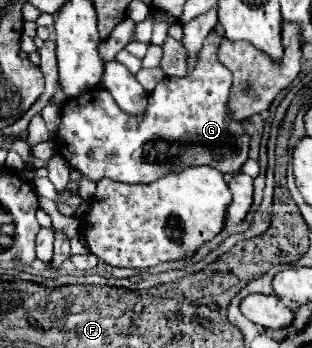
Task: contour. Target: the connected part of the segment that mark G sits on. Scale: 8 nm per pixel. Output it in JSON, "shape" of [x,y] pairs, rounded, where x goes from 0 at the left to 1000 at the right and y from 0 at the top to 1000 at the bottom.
{"shape":[[[689,92],[670,98],[651,115],[651,138],[631,155],[612,218],[516,230],[497,264],[478,270],[471,333],[458,333],[458,345],[420,345],[420,333],[381,322],[381,305],[337,253],[285,259],[266,276],[208,293],[196,310],[196,362],[183,379],[183,431],[196,448],[228,483],[266,494],[298,523],[356,511],[407,529],[478,529],[522,511],[535,494],[580,494],[606,477],[676,477],[708,500],[766,500],[772,477],[798,454],[804,397],[766,345],[740,345],[740,322],[728,316],[747,213],[696,172],[702,126],[708,103],[689,103]]]}

